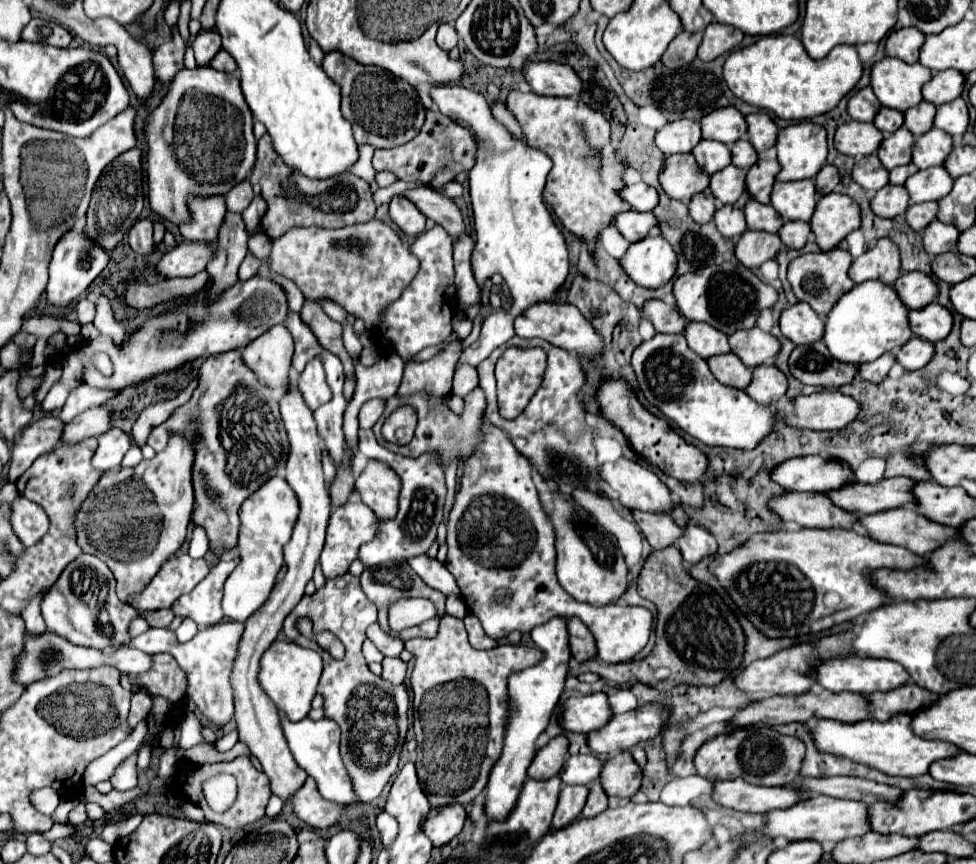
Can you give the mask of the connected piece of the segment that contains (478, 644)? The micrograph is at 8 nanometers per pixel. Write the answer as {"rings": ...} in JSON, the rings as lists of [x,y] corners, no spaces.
{"rings":[[[467,612],[467,616],[463,618],[463,622],[465,622],[465,628],[467,628],[467,632],[469,632],[469,642],[471,642],[473,648],[491,650],[491,648],[497,646],[497,642],[483,632],[481,622],[477,622],[477,616],[473,616],[471,612]]]}

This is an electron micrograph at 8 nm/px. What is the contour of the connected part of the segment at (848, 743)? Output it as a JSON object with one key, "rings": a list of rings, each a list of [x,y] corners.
{"rings":[[[897,714],[889,722],[877,722],[877,720],[863,720],[857,724],[841,724],[833,720],[813,720],[807,724],[811,730],[811,736],[815,740],[815,746],[821,752],[847,756],[855,762],[863,762],[867,766],[873,766],[885,774],[893,776],[909,776],[917,778],[927,774],[929,766],[943,758],[953,758],[959,748],[941,742],[941,740],[925,740],[917,734],[913,734],[911,728],[911,714]]]}

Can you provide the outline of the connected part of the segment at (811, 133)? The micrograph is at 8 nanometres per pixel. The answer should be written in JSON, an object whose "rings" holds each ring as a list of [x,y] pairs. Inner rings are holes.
{"rings":[[[799,122],[783,128],[777,138],[777,160],[781,164],[781,172],[777,174],[779,182],[793,182],[793,180],[805,180],[815,178],[817,172],[827,162],[827,130],[813,122]]]}

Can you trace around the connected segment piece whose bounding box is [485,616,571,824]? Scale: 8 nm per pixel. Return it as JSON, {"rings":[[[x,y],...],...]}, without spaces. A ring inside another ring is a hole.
{"rings":[[[555,616],[549,622],[535,626],[531,630],[531,638],[543,652],[543,658],[537,666],[519,670],[509,676],[509,686],[507,686],[509,712],[507,712],[503,750],[489,772],[489,782],[485,788],[487,824],[495,822],[495,820],[499,820],[499,822],[505,820],[511,814],[511,810],[515,808],[521,786],[527,778],[527,768],[537,754],[537,738],[549,724],[549,718],[563,694],[565,678],[569,672],[569,660],[571,660],[569,632],[567,632],[567,620],[563,616]]]}

